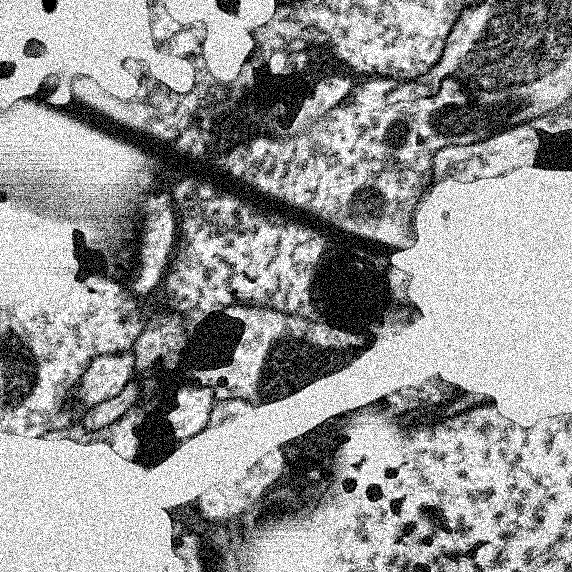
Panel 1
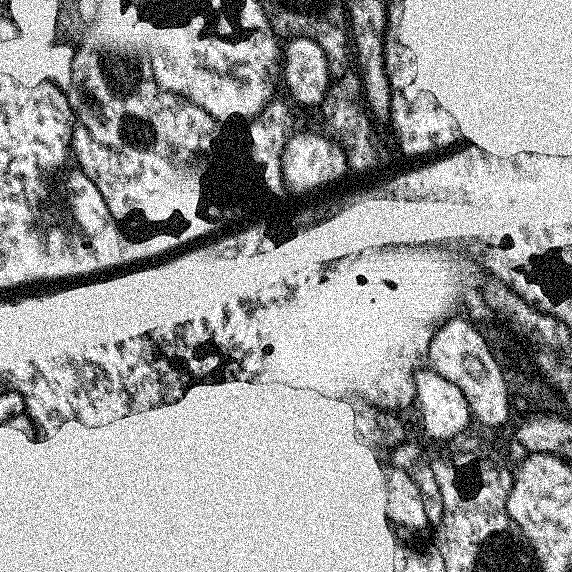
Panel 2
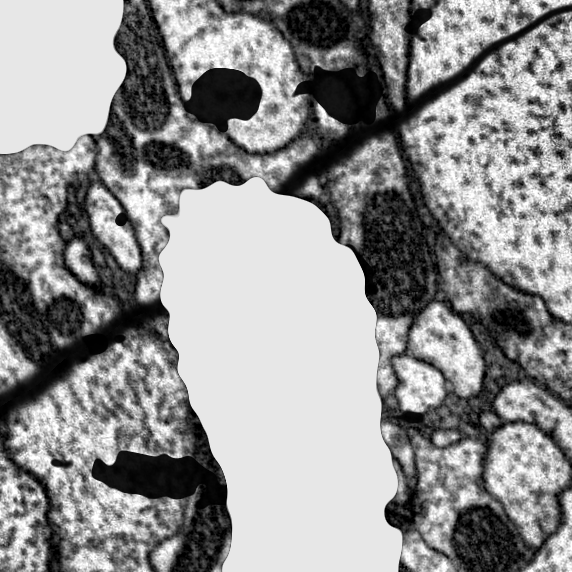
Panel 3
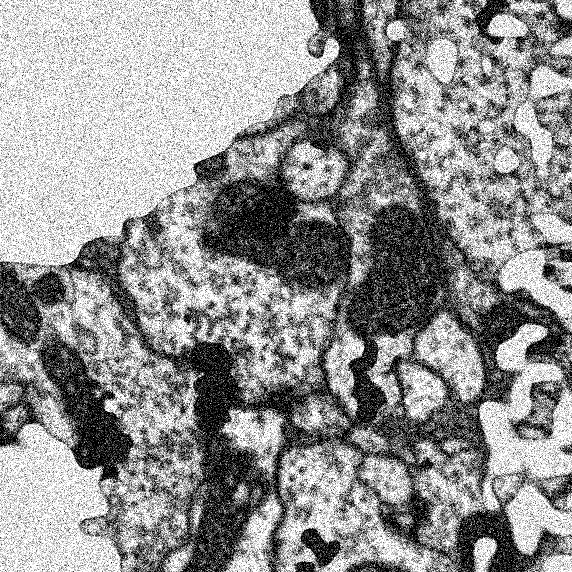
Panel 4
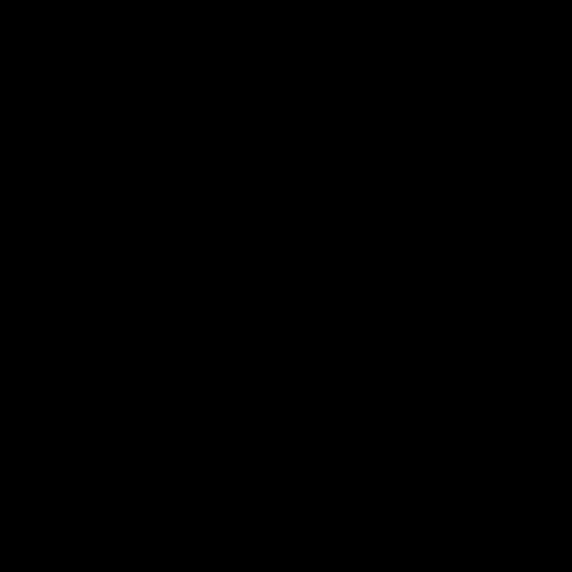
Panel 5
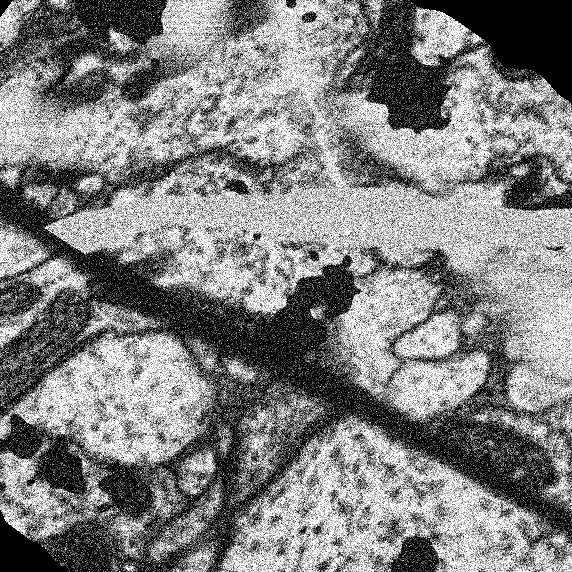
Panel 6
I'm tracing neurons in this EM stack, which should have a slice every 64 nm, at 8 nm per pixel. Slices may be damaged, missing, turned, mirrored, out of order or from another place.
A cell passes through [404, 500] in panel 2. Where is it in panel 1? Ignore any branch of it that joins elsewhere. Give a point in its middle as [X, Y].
[104, 379]

